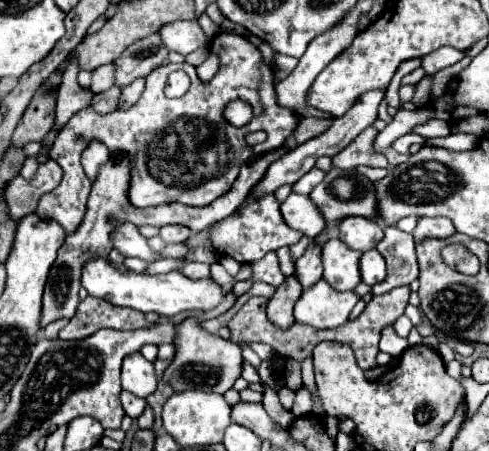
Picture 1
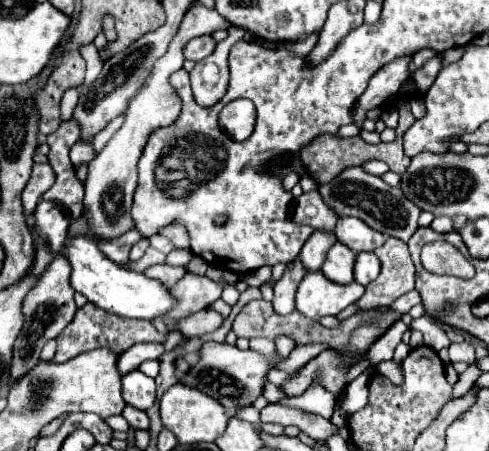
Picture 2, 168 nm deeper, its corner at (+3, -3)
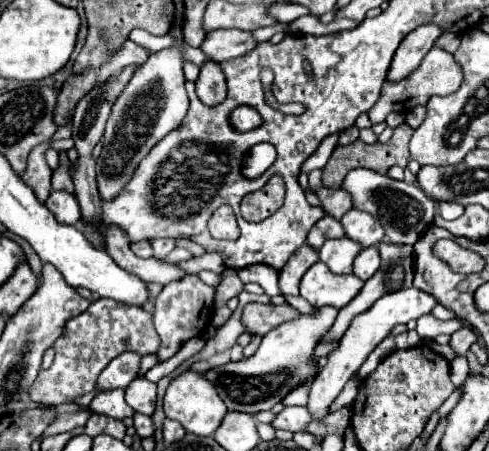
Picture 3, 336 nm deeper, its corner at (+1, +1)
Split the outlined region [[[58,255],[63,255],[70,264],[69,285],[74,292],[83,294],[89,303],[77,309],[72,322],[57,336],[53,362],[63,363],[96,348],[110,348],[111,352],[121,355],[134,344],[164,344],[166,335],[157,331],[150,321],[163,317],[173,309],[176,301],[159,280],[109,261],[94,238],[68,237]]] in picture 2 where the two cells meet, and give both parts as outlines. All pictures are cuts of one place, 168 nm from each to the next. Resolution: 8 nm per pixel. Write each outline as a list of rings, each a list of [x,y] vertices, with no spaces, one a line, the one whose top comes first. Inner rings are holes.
[[[68,237],[58,255],[63,255],[70,264],[69,285],[73,291],[83,294],[90,304],[95,304],[106,312],[130,319],[151,321],[158,316],[163,317],[175,306],[175,298],[159,280],[152,280],[144,273],[128,270],[120,264],[109,261],[95,244],[94,238]]]
[[[87,303],[82,308],[77,309],[72,322],[57,336],[56,353],[52,361],[63,363],[74,356],[79,356],[79,354],[84,354],[96,348],[110,348],[111,352],[121,355],[134,344],[164,344],[166,335],[157,331],[153,325],[149,320],[118,316],[118,314],[111,314],[106,312],[106,310],[102,310],[102,308],[98,308],[95,304]]]

